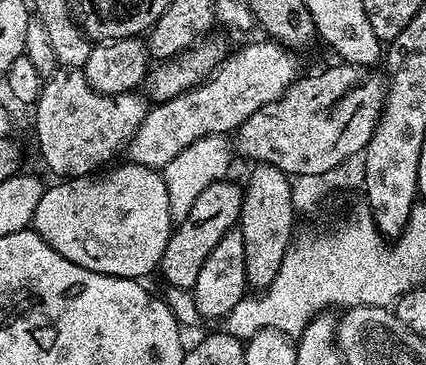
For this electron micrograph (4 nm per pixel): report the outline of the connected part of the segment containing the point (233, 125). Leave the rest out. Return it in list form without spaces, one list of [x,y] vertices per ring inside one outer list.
[[[264,42],[249,43],[246,47],[239,48],[234,55],[226,54],[217,70],[199,86],[150,106],[135,137],[131,137],[129,142],[128,162],[138,163],[144,167],[164,169],[170,161],[179,157],[179,153],[183,153],[183,149],[187,149],[187,145],[191,145],[191,141],[199,141],[208,135],[228,136],[236,132],[237,128],[243,125],[243,121],[251,117],[251,113],[263,109],[263,105],[271,105],[271,101],[279,98],[292,83],[297,82],[302,74],[301,63],[297,60],[296,50],[285,47],[282,43]]]

